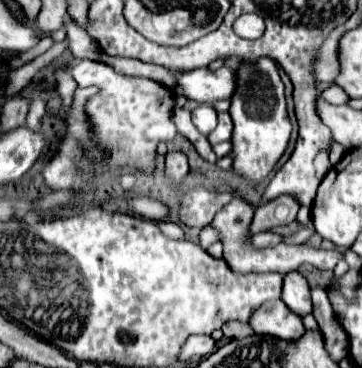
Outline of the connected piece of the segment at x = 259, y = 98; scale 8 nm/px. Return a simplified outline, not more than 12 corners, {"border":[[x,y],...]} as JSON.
{"border":[[268,57],[238,63],[232,169],[262,181],[292,131]]}

